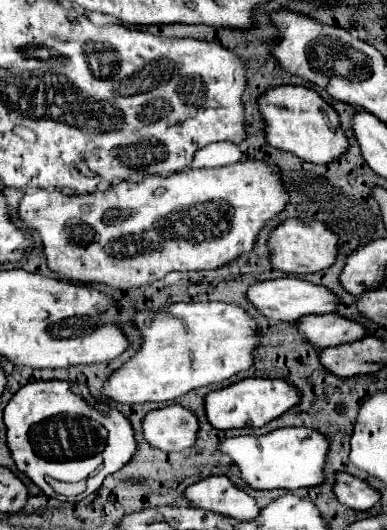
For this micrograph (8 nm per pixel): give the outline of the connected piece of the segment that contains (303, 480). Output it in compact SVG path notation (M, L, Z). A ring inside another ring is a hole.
M310 427L276 429L268 435L230 437L222 443L222 453L230 455L234 465L240 467L242 479L254 489L300 489L318 487L324 483L324 465L328 459L328 437Z

